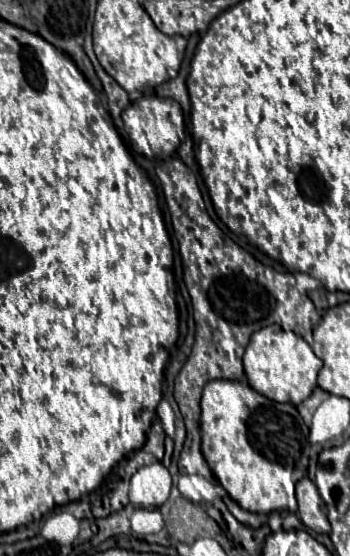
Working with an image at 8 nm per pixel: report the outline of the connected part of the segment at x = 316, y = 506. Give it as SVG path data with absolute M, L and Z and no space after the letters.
M303 478L299 484L295 484L295 492L303 524L315 532L329 532L331 526L327 520L327 508L319 496L317 486L309 478Z

